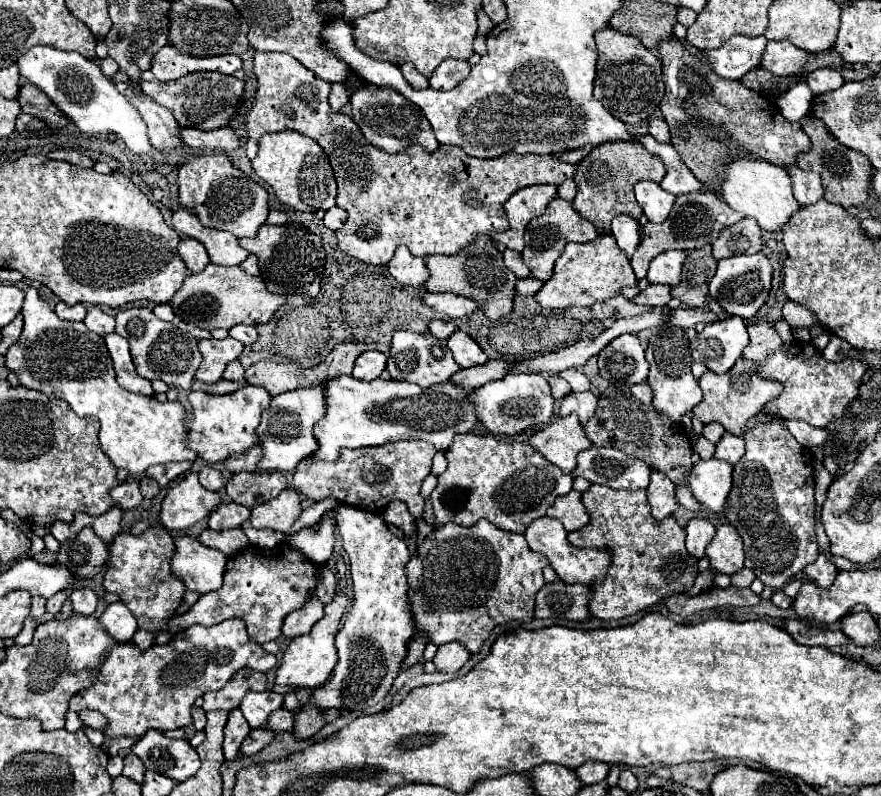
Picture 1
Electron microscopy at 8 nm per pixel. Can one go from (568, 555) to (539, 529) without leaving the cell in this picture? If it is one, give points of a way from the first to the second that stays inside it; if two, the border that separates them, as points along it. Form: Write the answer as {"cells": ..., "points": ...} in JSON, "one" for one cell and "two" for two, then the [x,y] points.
{"cells":"one","points":[[557,541]]}

